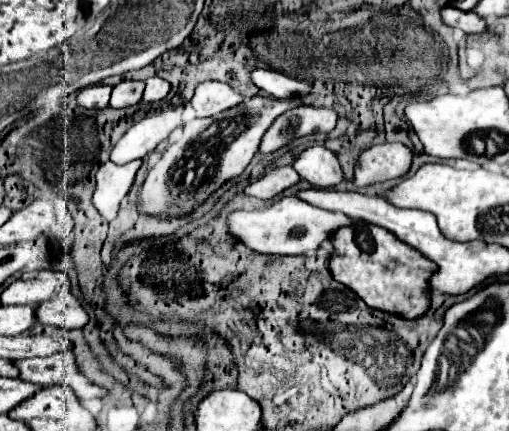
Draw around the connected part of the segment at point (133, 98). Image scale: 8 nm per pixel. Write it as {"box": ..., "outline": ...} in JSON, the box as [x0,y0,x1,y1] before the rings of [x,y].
{"box":[110,81,144,107],"outline":[[[120,81],[118,85],[112,87],[112,97],[110,97],[110,107],[130,107],[140,103],[144,91],[144,81]]]}

